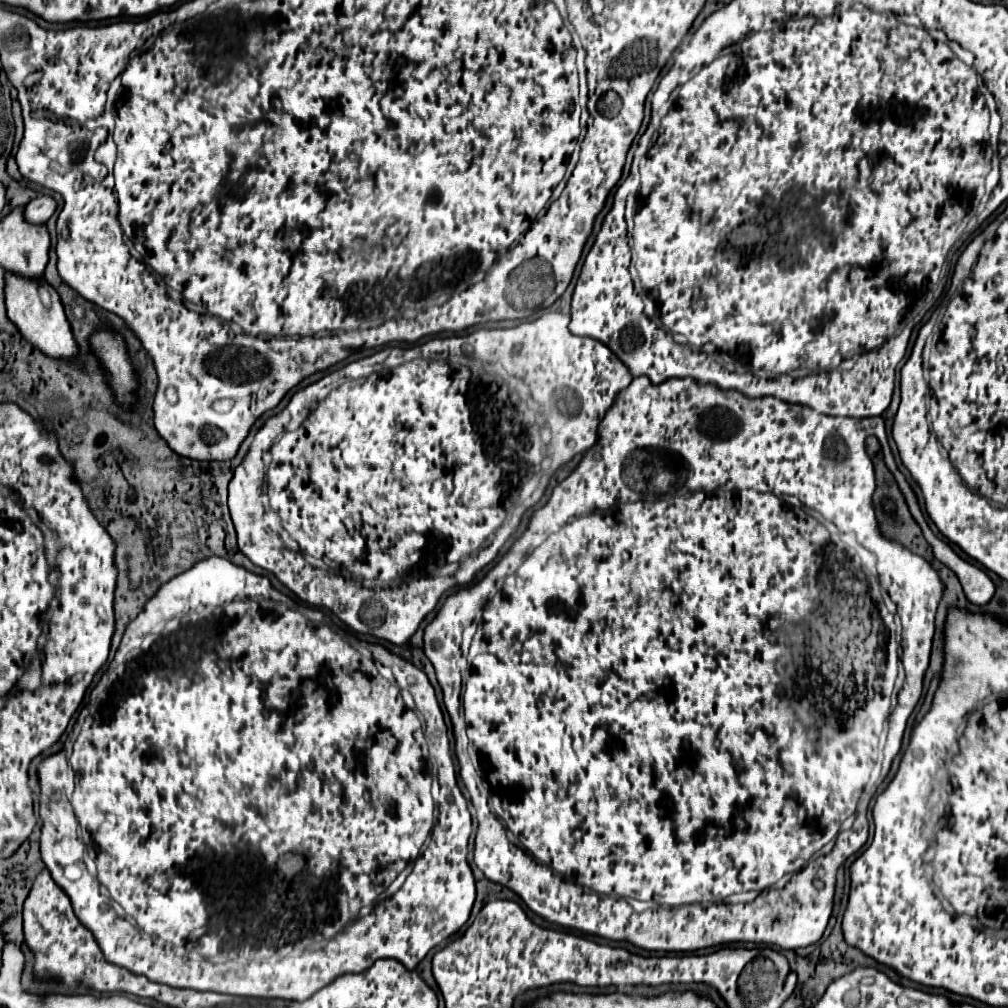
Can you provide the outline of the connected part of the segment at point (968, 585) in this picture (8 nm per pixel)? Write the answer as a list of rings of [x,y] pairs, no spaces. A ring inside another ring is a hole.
[[[961,566],[961,584],[963,584],[963,592],[969,598],[969,602],[983,606],[993,598],[995,586],[991,582],[991,578],[977,566]]]

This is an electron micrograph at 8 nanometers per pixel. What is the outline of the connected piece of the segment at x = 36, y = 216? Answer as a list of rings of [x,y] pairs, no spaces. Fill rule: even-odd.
[[[39,196],[25,206],[25,218],[31,224],[45,224],[57,208],[57,202],[51,196]]]

